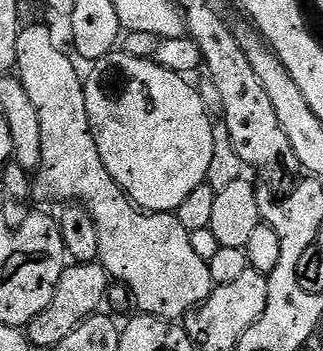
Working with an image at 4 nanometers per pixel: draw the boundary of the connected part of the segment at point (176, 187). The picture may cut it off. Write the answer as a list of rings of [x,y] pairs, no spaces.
[[[115,49],[109,55],[105,55],[103,59],[97,60],[93,64],[94,67],[84,79],[86,88],[86,108],[88,109],[88,121],[92,129],[92,137],[96,141],[96,149],[100,149],[100,161],[104,161],[104,169],[108,169],[108,173],[112,173],[112,177],[116,181],[116,185],[120,185],[120,189],[124,189],[124,193],[131,199],[135,207],[152,212],[165,211],[167,213],[177,212],[177,207],[182,207],[190,199],[190,194],[201,185],[206,179],[206,174],[210,171],[210,166],[214,163],[214,127],[212,116],[206,110],[206,102],[202,100],[202,92],[197,86],[193,87],[189,82],[189,78],[177,75],[174,71],[164,69],[153,58],[141,59],[138,55],[129,55],[123,49]]]

